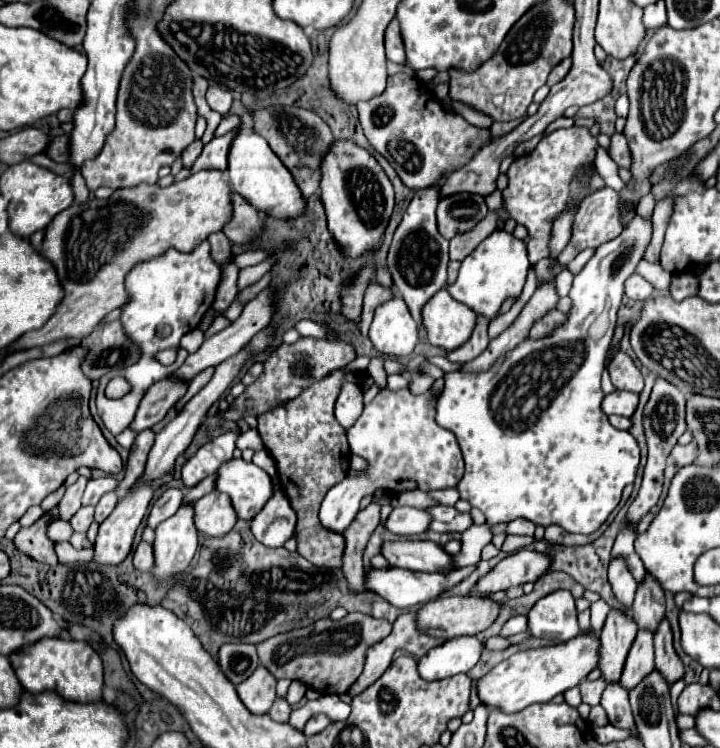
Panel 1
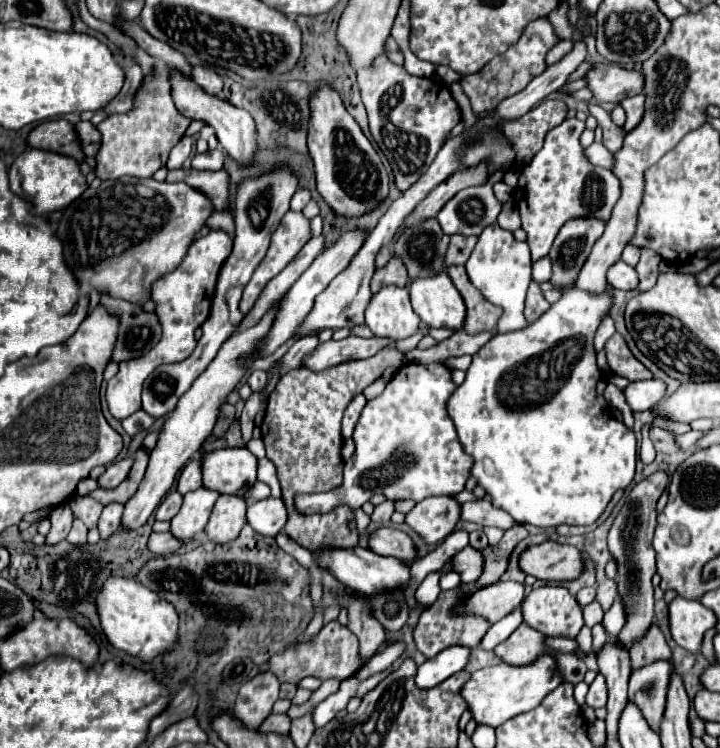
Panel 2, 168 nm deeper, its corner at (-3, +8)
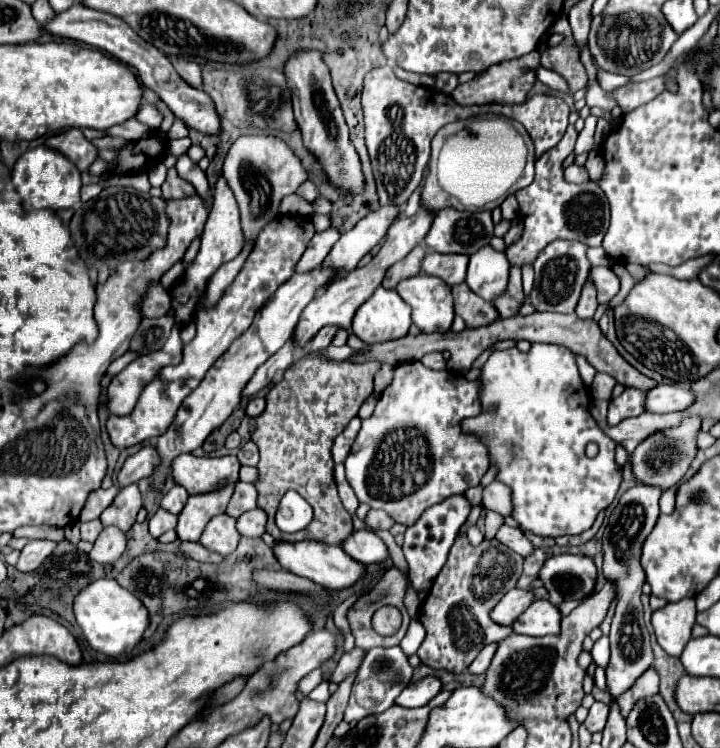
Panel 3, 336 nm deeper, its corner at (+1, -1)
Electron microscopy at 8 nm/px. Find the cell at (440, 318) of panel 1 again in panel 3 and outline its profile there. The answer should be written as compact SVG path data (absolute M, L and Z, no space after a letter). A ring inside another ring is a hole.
M421 272L401 280L395 290L411 306L413 324L423 332L447 332L451 328L455 316L453 296L441 278Z

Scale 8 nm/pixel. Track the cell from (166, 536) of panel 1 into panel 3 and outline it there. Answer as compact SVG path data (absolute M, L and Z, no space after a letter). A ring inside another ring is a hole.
M227 484L215 492L207 492L207 494L197 494L197 496L189 496L183 512L179 514L179 524L175 528L177 538L179 540L191 540L197 542L207 526L207 522L217 516L223 514L227 508L227 502L233 494L233 484Z

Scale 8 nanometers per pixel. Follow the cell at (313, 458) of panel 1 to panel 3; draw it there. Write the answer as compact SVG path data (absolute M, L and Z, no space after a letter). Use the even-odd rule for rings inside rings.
M307 354L295 360L281 382L277 382L267 398L263 414L257 418L257 430L251 440L259 446L261 460L259 480L255 488L259 492L259 508L269 516L267 532L279 542L317 540L323 544L339 546L349 534L353 534L353 522L343 508L333 482L333 440L345 430L349 420L359 412L361 404L373 394L373 376L379 372L381 362L333 362L323 360L319 354ZM287 490L297 490L315 510L311 524L295 534L285 534L275 524L277 506Z

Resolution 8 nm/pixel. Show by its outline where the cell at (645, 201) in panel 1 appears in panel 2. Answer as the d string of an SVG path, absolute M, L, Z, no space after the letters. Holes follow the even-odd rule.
M641 249L641 261L635 265L635 271L639 275L639 283L635 291L645 291L651 285L655 285L657 275L659 275L659 269L657 269L659 261L661 257L655 255L651 249Z

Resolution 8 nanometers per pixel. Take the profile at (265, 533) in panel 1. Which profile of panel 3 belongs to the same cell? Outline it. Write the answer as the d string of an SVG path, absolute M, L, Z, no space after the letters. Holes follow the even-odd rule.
M261 508L249 510L237 518L237 530L241 532L241 536L249 538L261 538L267 532L265 524L267 524L267 514Z

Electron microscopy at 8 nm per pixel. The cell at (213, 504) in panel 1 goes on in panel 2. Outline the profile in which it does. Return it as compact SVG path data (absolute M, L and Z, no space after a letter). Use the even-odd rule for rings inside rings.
M221 495L217 499L217 505L213 507L211 519L205 527L207 537L213 543L227 543L227 541L237 539L243 525L247 523L245 511L247 511L247 503L241 497Z

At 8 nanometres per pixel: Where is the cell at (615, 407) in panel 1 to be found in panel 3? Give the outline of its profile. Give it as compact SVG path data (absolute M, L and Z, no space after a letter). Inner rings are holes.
M659 384L647 392L645 412L655 412L655 414L677 412L677 410L687 408L691 402L693 402L693 394L687 386Z

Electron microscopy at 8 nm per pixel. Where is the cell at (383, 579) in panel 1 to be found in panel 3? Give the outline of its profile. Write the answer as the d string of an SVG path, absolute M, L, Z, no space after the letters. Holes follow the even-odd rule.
M303 540L303 542L277 542L273 548L277 560L281 562L281 566L297 576L309 578L319 586L325 586L329 590L343 590L343 588L351 588L359 582L363 582L367 578L367 566L365 564L357 564L353 558L349 558L345 554L345 550L341 550L341 546L329 546L317 540Z

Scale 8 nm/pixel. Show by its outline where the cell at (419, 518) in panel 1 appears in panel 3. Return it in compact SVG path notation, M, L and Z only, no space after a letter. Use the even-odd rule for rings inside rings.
M449 496L445 502L431 506L425 510L425 514L407 528L405 532L405 542L403 542L403 554L409 562L409 572L411 572L411 584L415 590L429 590L433 584L433 578L439 574L443 564L447 562L447 554L457 538L457 532L461 524L467 520L471 512L469 502L465 496Z

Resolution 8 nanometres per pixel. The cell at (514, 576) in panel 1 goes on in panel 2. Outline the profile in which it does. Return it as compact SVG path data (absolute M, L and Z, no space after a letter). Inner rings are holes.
M545 541L537 547L529 547L519 561L527 575L541 581L573 581L583 573L583 557L573 545L561 545Z

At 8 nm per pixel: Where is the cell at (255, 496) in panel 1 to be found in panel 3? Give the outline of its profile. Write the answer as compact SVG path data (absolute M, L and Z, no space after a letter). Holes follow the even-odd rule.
M181 454L171 464L171 474L177 484L185 486L189 494L213 492L229 482L239 482L239 460L237 456L221 458L197 458Z

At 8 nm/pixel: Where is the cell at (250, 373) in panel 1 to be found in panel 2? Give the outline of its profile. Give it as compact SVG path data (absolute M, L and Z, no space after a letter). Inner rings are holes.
M253 371L247 383L249 383L251 391L263 391L265 383L267 383L267 373L265 371Z

